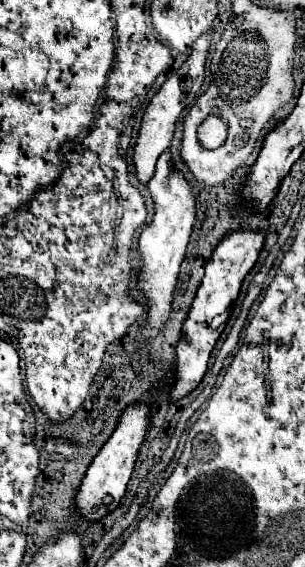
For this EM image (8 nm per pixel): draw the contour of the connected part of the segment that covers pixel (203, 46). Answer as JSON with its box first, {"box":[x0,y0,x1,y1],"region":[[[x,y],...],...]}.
{"box":[133,27,215,183],"region":[[[211,27],[209,31],[205,31],[193,43],[187,61],[175,73],[169,75],[169,79],[153,95],[151,103],[145,109],[145,115],[143,115],[143,121],[141,121],[141,129],[139,129],[139,137],[137,137],[137,143],[135,143],[135,155],[133,155],[133,159],[135,159],[135,173],[137,173],[139,181],[143,181],[143,183],[147,183],[153,177],[157,157],[171,145],[171,139],[173,139],[173,133],[175,133],[175,127],[177,127],[177,121],[179,121],[181,113],[195,101],[197,91],[203,85],[205,59],[207,59],[207,53],[209,53],[209,45],[213,41],[213,35],[215,35],[215,29]]]}

